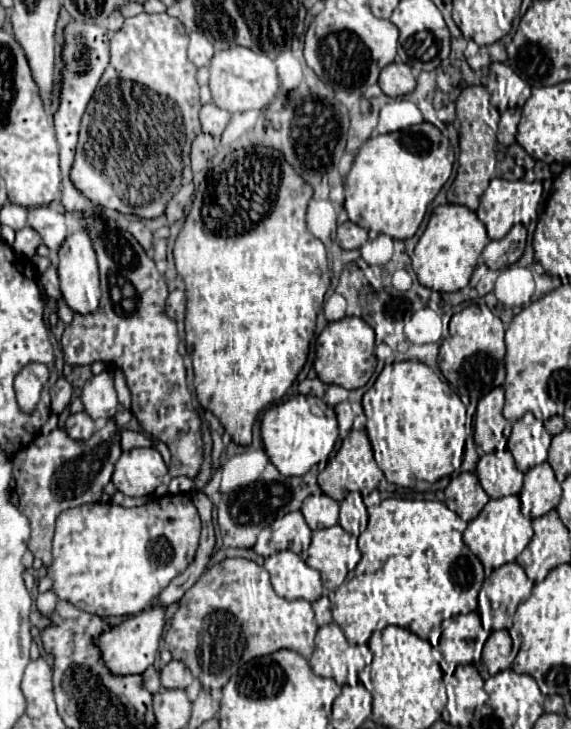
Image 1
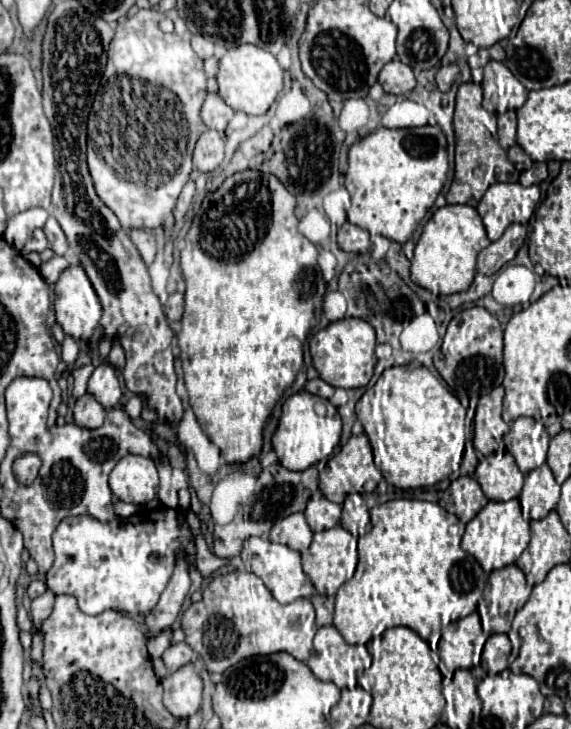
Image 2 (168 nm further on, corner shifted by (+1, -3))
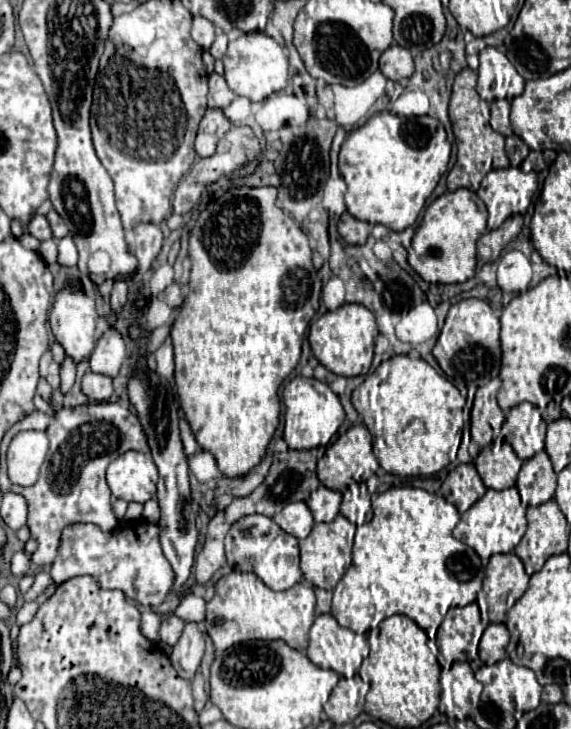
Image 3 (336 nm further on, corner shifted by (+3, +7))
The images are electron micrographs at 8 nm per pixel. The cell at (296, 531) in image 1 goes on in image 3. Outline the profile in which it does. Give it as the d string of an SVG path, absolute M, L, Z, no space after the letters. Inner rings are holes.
M304 502L286 504L286 508L282 508L282 512L278 512L274 516L274 522L284 532L296 536L298 540L304 540L312 532L312 526L314 526L312 512L308 510L308 506Z

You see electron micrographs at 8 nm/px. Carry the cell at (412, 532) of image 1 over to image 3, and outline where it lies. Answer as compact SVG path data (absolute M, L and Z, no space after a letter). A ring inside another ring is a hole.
M404 486L376 494L372 498L372 510L374 518L356 528L352 564L334 588L330 614L340 626L364 634L376 628L388 616L402 614L412 618L420 628L428 630L431 626L440 627L438 612L444 616L454 606L476 602L476 596L482 590L484 566L472 548L452 536L452 530L460 520L460 514L452 504L448 504L442 496L430 494L422 488Z

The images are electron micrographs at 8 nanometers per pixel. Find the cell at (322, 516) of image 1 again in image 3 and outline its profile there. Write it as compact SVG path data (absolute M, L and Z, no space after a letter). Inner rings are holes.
M318 486L318 490L312 492L312 496L306 504L314 516L314 522L330 522L338 516L340 502L342 502L340 492L334 492L326 486Z

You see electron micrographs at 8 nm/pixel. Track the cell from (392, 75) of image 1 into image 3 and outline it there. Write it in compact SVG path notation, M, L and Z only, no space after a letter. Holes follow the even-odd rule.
M392 44L382 56L380 56L380 72L392 80L392 82L400 82L406 80L414 74L414 60L410 50Z

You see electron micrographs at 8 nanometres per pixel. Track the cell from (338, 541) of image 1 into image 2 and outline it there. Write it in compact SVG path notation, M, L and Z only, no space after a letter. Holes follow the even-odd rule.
M342 526L314 534L310 548L302 554L304 574L312 580L320 596L332 598L336 590L346 582L346 568L342 558L348 550L352 534Z

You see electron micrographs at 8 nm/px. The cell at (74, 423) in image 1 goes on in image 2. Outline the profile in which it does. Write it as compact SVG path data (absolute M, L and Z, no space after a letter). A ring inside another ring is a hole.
M84 394L76 400L74 406L74 422L84 428L98 428L106 418L106 408L92 398L92 394Z

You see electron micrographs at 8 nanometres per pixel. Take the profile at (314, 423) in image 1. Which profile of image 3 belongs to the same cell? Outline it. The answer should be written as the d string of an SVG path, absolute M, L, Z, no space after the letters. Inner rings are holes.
M294 378L286 384L284 392L284 440L290 450L310 450L318 446L328 446L330 438L338 432L344 422L344 408L340 398L330 390L328 384L316 382L314 378Z

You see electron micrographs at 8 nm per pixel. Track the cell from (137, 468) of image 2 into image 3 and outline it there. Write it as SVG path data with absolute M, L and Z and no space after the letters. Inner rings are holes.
M130 450L108 466L106 480L116 498L144 504L156 494L158 468L146 454Z

